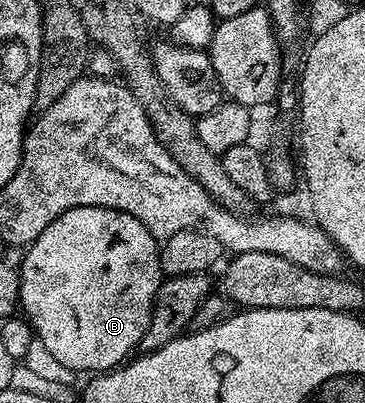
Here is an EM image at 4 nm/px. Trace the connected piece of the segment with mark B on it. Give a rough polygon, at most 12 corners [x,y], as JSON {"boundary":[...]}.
{"boundary":[[64,211],[20,261],[20,309],[66,369],[141,346],[159,238]]}

